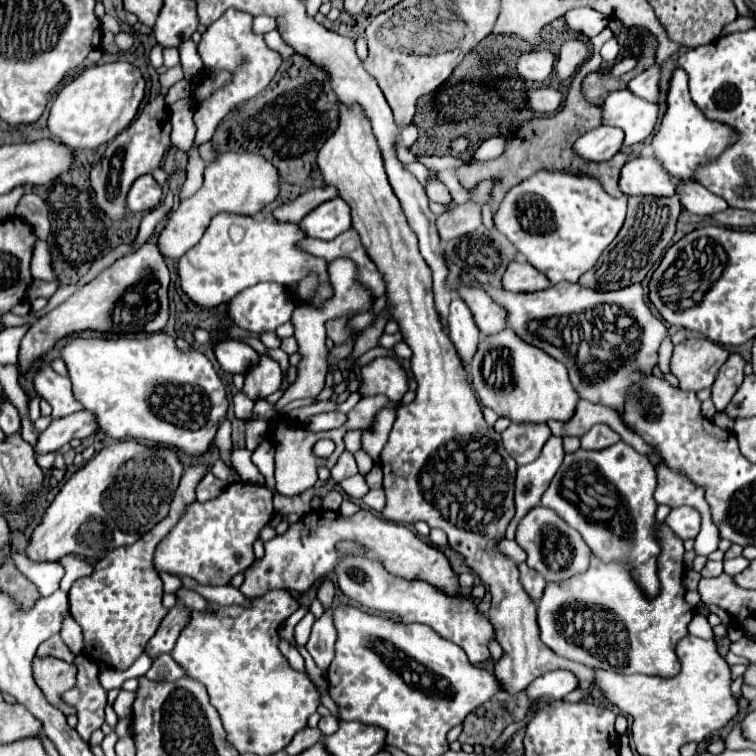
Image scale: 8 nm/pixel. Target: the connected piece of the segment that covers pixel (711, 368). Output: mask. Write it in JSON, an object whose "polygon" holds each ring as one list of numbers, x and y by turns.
{"polygon":[[692,336,674,346,670,372,678,378,680,388,698,392,712,386,720,366,728,356,730,352,724,346,708,338]]}

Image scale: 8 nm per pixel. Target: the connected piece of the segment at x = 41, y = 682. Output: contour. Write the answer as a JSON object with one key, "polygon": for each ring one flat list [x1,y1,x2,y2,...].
{"polygon":[[36,656,32,662,34,670,34,682,44,692,46,700,60,708,66,716,76,714,76,710,60,700,60,694,70,690,72,684,76,684,76,666,68,664,64,660,56,660,52,656]]}

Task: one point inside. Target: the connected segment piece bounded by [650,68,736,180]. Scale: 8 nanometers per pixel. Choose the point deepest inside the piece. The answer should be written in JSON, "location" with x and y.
{"location":[685,138]}

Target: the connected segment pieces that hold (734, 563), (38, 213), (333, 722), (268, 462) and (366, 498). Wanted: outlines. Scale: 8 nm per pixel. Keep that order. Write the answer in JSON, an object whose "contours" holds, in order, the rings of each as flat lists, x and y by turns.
{"contours":[[[744,556,734,558,734,560,724,560,724,572,730,574,730,576,736,576,736,574,740,574,748,564,750,564,750,562,748,562]],[[26,192,24,198,20,200,18,208,16,208,16,216,26,220,32,228,34,234,40,240,46,240,50,236,50,220,48,220,48,208,44,204,44,200,34,194,34,192]],[[332,715,322,716,318,723,318,728,324,736,328,736,338,730,339,722]],[[262,440,258,448,252,452,252,462,266,478,266,486,274,490,274,446,270,440]],[[370,490,368,494,362,496,362,504,380,512,384,508,384,504,386,504,386,496,384,496,382,490]]]}

